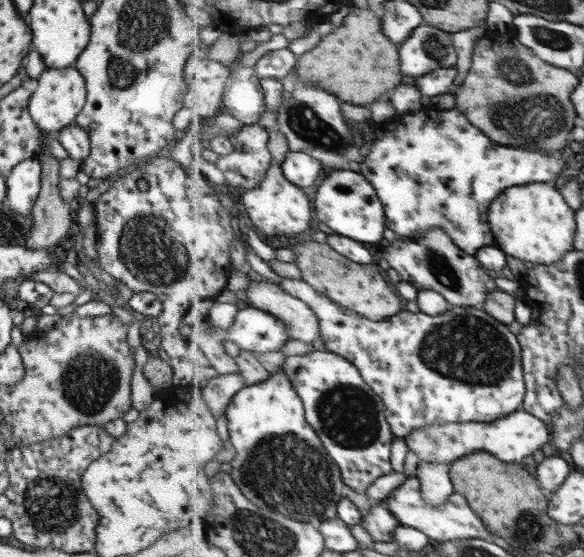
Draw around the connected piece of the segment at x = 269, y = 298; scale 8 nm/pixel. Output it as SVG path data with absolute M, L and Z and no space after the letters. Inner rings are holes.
M249 275L250 286L242 296L257 309L272 313L288 327L292 339L312 343L315 349L325 349L319 318L306 301L287 293L279 284Z

